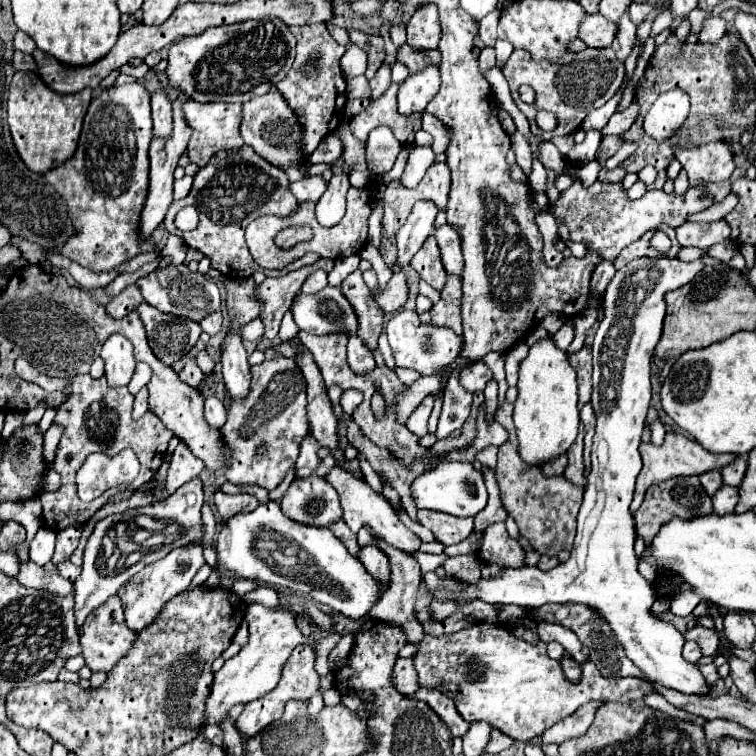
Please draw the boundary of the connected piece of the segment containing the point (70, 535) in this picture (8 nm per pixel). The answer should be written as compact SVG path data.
M75 523L63 531L57 531L57 547L55 547L55 555L51 559L53 565L59 565L63 561L67 561L71 557L71 553L77 549L79 537L81 537L81 523Z

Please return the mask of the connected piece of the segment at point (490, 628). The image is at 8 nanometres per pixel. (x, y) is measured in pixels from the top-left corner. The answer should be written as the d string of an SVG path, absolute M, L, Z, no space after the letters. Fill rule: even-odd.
M475 625L477 627L451 635L425 635L413 659L419 685L453 697L453 703L465 721L485 721L515 741L527 743L533 737L539 737L547 727L571 715L589 701L625 703L643 699L645 693L653 691L649 683L635 677L603 677L593 663L585 663L581 681L571 683L563 677L561 663L547 657L543 641L529 645L521 639L515 639L511 631L501 629L501 625Z

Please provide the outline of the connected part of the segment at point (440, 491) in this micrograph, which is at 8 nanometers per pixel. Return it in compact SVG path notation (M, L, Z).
M463 461L439 463L435 469L431 467L423 471L411 483L411 497L415 499L417 509L441 511L453 517L475 517L487 505L487 489L481 471L477 471L471 463Z

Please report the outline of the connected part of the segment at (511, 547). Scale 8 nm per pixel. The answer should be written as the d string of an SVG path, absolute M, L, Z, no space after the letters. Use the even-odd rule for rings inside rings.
M493 523L483 531L483 543L477 555L481 561L497 563L499 567L521 567L525 551L517 539L507 535L505 523Z

